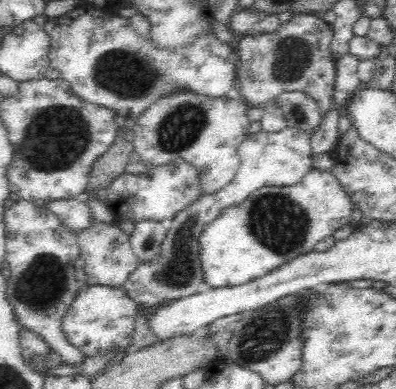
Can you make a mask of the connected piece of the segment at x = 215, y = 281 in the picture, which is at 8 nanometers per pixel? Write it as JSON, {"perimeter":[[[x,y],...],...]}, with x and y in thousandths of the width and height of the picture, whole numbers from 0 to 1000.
{"perimeter":[[[788,437],[755,473],[722,481],[657,481],[629,506],[568,535],[508,594],[497,627],[513,722],[535,740],[583,738],[646,720],[689,689],[740,663],[793,648],[793,632],[818,612],[838,607],[864,581],[886,576],[891,519],[859,468],[828,442]]]}

